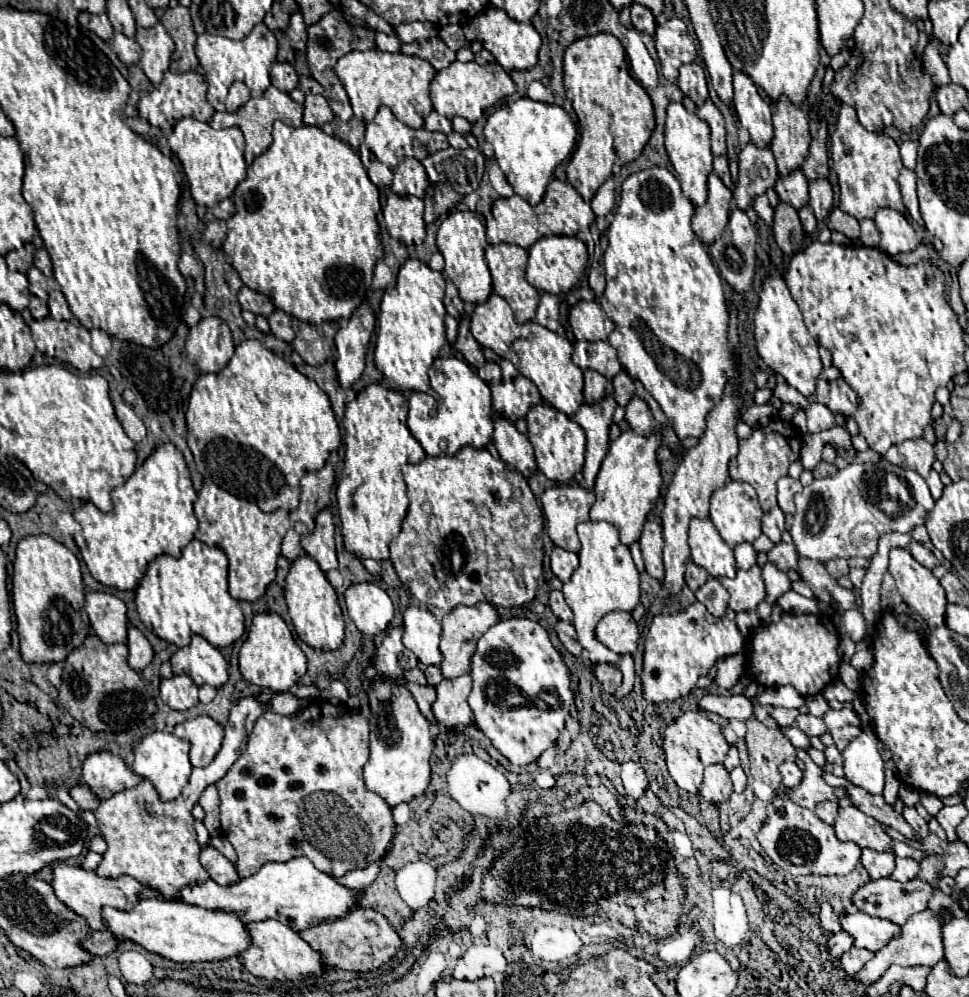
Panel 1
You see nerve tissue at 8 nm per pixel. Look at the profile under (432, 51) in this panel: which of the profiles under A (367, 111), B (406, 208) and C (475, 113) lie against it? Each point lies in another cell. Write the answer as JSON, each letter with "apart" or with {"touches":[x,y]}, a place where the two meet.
{"A":{"touches":[421,59]},"B":"apart","C":{"touches":[447,66]}}

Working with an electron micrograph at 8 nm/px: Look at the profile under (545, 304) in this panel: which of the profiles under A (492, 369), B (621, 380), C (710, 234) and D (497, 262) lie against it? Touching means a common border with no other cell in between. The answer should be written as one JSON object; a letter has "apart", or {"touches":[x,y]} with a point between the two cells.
{"A":"apart","B":"apart","C":"apart","D":{"touches":[537,306]}}

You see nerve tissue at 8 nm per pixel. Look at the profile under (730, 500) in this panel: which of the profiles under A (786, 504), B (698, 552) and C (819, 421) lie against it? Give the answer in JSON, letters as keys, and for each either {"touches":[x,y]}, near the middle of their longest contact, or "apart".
{"A":"apart","B":{"touches":[719,533]},"C":"apart"}

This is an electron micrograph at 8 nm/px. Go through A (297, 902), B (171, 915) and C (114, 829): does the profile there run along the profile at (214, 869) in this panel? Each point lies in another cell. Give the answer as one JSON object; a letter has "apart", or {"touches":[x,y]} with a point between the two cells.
{"A":{"touches":[220,883]},"B":"apart","C":{"touches":[201,863]}}

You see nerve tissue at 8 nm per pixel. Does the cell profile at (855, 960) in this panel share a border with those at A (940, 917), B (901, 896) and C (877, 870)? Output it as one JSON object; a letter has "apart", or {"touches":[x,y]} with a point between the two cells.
{"A":{"touches":[865,964]},"B":"apart","C":"apart"}

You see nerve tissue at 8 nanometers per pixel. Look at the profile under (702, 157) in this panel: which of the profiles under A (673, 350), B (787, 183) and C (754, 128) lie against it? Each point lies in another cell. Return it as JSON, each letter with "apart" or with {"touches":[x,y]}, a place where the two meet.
{"A":{"touches":[682,189]},"B":"apart","C":"apart"}

